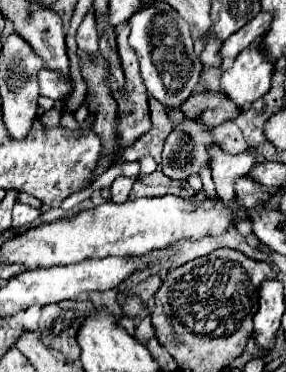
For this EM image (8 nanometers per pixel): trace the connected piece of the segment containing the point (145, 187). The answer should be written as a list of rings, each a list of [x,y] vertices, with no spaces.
[[[152,173],[146,177],[138,177],[132,185],[130,199],[138,197],[162,197],[162,195],[178,195],[178,197],[194,197],[194,191],[188,183],[184,183],[184,189],[178,189],[176,181],[166,179],[162,173]]]

